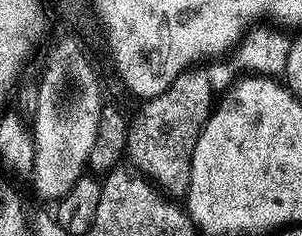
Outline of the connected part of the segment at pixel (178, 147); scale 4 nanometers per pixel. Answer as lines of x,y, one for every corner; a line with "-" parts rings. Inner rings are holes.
192,66
184,70
182,74
175,79
170,86
168,86
160,96
152,96
146,101
147,104
139,112
139,117
136,120
132,119
129,124
129,131
127,134
127,152
129,156
132,156
134,165
139,168
141,172
151,181
153,181
166,195
172,198
186,197
189,186
191,185
191,175
193,174
193,150
197,146
197,138
201,134
204,124
207,122
207,117
211,115
213,111
213,100
211,104
211,92
213,93
213,85
209,74
206,70
199,66

